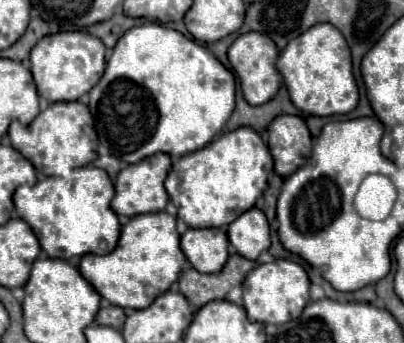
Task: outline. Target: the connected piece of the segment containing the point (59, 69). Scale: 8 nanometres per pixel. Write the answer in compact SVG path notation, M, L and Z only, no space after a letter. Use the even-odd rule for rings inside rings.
M61 31L43 37L31 49L31 73L39 95L49 103L77 101L83 93L89 93L97 85L97 79L101 79L105 71L105 51L107 49L101 39L83 31Z

